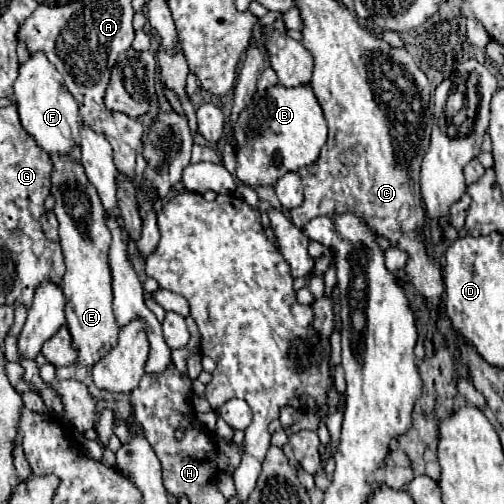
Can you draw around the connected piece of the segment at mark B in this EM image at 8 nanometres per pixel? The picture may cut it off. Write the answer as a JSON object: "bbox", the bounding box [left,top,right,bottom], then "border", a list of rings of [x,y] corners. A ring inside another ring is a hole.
{"bbox":[233,84,327,186],"border":[[[277,84],[265,96],[255,94],[251,108],[247,106],[239,114],[239,122],[233,128],[239,142],[237,178],[249,186],[275,184],[283,174],[313,164],[327,140],[323,110],[309,84],[295,88]]]}

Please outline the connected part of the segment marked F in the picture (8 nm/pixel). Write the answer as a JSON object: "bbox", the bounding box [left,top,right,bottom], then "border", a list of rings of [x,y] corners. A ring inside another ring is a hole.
{"bbox":[15,52,79,152],"border":[[[33,52],[23,64],[19,64],[19,76],[15,80],[15,102],[19,108],[19,118],[23,128],[35,138],[35,142],[45,152],[71,152],[73,146],[79,144],[79,106],[73,96],[69,96],[69,90],[65,88],[65,82],[61,80],[61,74],[53,64],[49,64],[45,52]]]}

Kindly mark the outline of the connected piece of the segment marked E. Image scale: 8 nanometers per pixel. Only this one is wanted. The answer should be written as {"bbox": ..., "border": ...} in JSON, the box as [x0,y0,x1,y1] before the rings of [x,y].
{"bbox":[51,156,119,366],"border":[[[51,156],[51,162],[51,196],[55,198],[53,212],[59,220],[59,242],[67,266],[61,282],[67,300],[67,328],[73,336],[73,346],[79,352],[77,360],[93,366],[117,344],[119,332],[111,306],[111,270],[107,262],[111,234],[105,226],[105,208],[101,208],[101,198],[97,196],[93,184],[89,184],[85,168],[71,156]]]}

